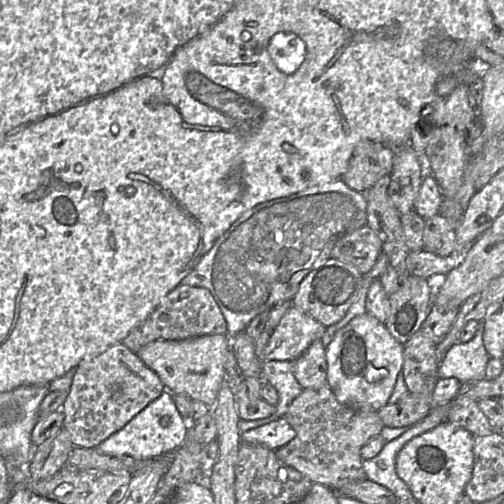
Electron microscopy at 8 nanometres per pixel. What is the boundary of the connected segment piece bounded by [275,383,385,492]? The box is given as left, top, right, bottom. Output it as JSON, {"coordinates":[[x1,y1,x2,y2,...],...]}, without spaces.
{"coordinates":[[326,383,318,388,303,389,290,404,284,419,296,432,296,436,286,445,275,450,276,456,286,465,296,469,312,483,322,484,334,492,342,486,367,479,362,469,361,448,385,427,378,411,362,410,339,402]]}

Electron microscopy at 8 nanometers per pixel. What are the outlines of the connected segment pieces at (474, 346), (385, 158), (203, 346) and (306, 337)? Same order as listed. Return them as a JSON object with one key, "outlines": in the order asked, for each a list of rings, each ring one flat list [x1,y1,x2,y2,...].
{"outlines":[[[479,324,472,340,456,343,448,350,438,368,439,379,456,378,463,387,485,379,490,356,484,347,483,332,483,324]],[[371,140,357,144,341,180,351,189,366,192,381,177,390,175,394,149]],[[215,334,186,340,155,340,136,354,158,375,165,390,200,400,212,411,219,389,226,380,225,361,230,348,231,339,227,335]],[[292,305,275,327,260,361,294,361,325,331,323,324]]]}

